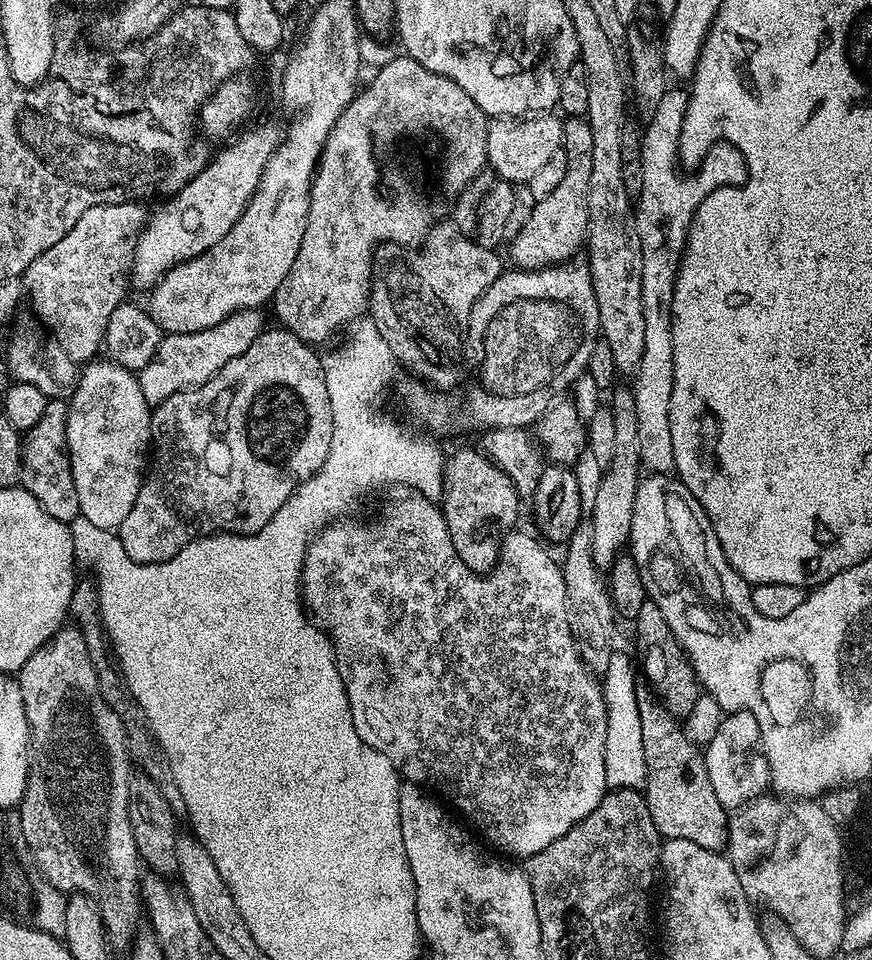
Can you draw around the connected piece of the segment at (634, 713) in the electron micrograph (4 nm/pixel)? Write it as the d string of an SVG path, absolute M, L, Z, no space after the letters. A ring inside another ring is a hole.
M620 648L615 649L600 681L607 706L605 763L608 787L643 789L648 771L643 753L641 714L638 713L638 681L631 658Z

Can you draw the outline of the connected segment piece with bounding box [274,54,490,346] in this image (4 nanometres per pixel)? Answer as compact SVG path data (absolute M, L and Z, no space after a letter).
M406 54L399 55L394 57L393 60L386 61L377 70L376 77L368 84L368 89L365 92L364 89L357 91L356 97L348 103L348 107L342 110L338 122L334 122L334 126L324 143L320 163L316 166L316 174L312 177L306 234L302 234L302 246L298 246L298 258L294 258L294 266L290 266L290 274L286 274L282 286L278 286L274 297L276 316L280 319L277 321L288 331L294 333L298 339L304 340L307 344L313 346L321 346L320 344L326 343L343 324L345 326L351 325L368 312L368 297L374 279L372 251L380 243L423 245L424 240L428 237L428 231L437 222L443 221L457 207L458 201L456 199L463 194L464 187L480 171L485 171L488 163L488 126L490 118L481 110L478 102L474 102L474 98L470 98L470 94L466 94L466 90L462 90L462 86L458 86L450 78L426 70L426 66L422 66Z

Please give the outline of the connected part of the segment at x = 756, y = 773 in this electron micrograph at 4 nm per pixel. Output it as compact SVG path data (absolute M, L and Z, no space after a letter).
M727 713L722 726L718 726L718 734L710 738L703 754L706 774L710 774L710 786L714 786L714 794L725 810L745 808L751 800L756 800L769 791L772 775L764 749L760 746L760 731L754 714Z

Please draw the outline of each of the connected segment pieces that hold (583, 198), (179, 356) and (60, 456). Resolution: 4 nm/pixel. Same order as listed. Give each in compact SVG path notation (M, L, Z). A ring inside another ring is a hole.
M570 116L564 120L564 142L562 151L566 154L566 175L562 183L554 189L550 198L537 200L533 208L533 216L527 219L526 226L519 230L510 242L512 260L517 269L531 270L534 268L549 268L571 261L576 251L585 247L588 238L588 199L590 198L590 169L594 163L594 134L590 130L587 119L582 116Z
M243 308L229 314L222 322L218 322L218 326L190 334L165 335L154 358L150 358L150 362L146 362L146 366L138 372L142 394L149 405L155 406L174 394L205 384L214 378L214 374L218 374L218 370L222 370L222 366L226 366L226 362L250 350L254 338L258 338L266 328L262 313L260 308Z
M64 398L49 399L46 411L42 414L42 418L38 418L37 424L35 426L30 426L30 430L23 433L19 483L30 494L34 494L34 498L38 498L42 510L46 510L46 514L50 514L50 518L58 518L65 522L71 522L80 515L80 507L78 506L78 490L74 490L74 474L70 470L70 454L66 446L67 417L68 400Z

